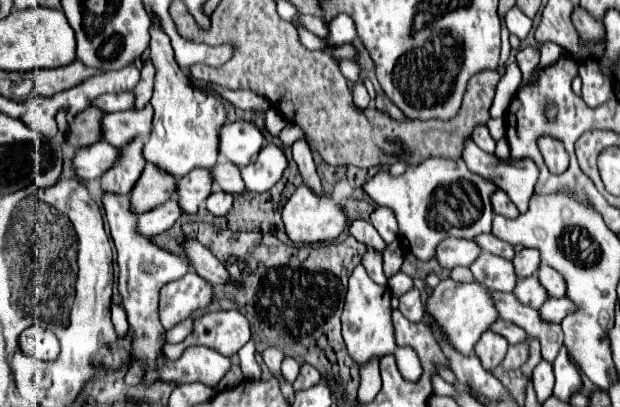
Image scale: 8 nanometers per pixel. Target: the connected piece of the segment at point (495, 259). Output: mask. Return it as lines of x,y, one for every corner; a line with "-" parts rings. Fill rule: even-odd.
482,252
470,266
474,280
490,290
500,292
512,292
512,286
516,286
516,274
512,270
512,262
504,260
500,256

